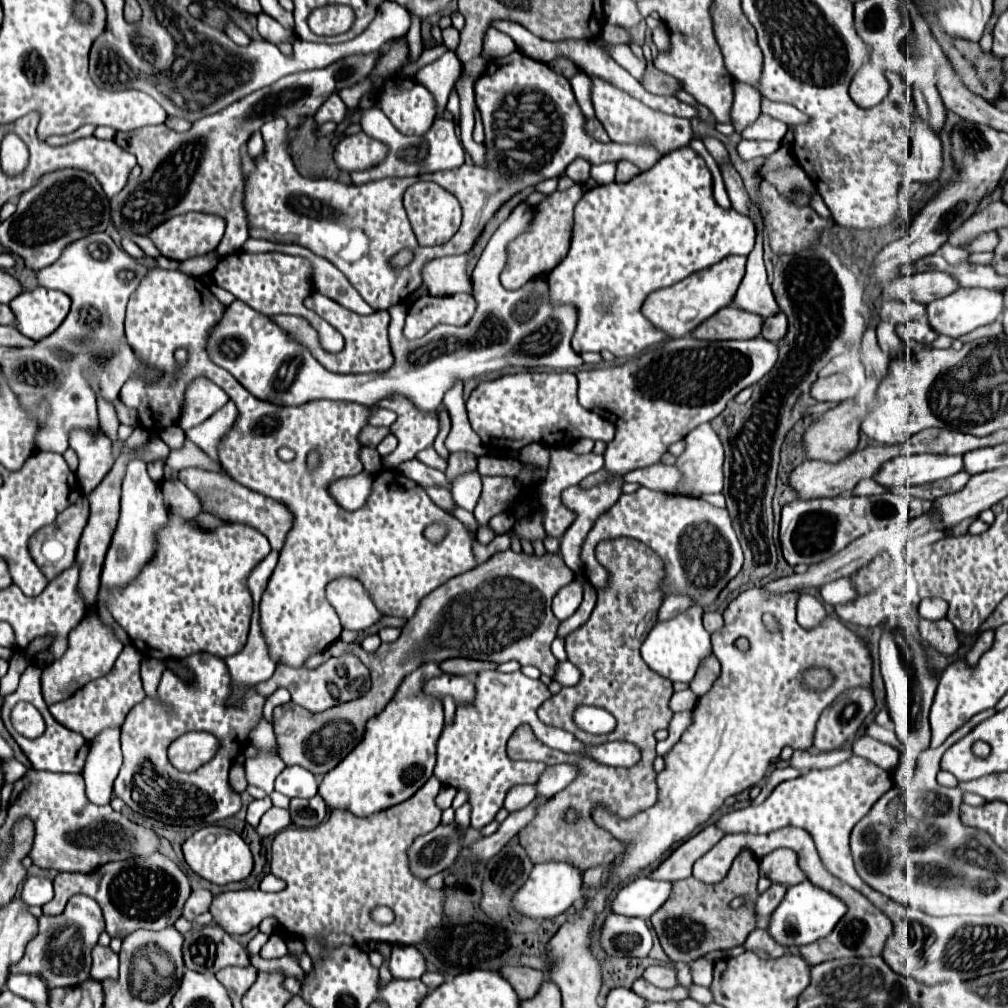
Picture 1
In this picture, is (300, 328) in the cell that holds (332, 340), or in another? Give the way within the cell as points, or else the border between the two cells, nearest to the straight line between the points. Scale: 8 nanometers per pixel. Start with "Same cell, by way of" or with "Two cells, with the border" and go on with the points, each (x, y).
Two cells, with the border (287, 314), (302, 316), (304, 319), (307, 319), (310, 325), (318, 331), (322, 347), (326, 351), (342, 351), (344, 349), (344, 336), (317, 314)

